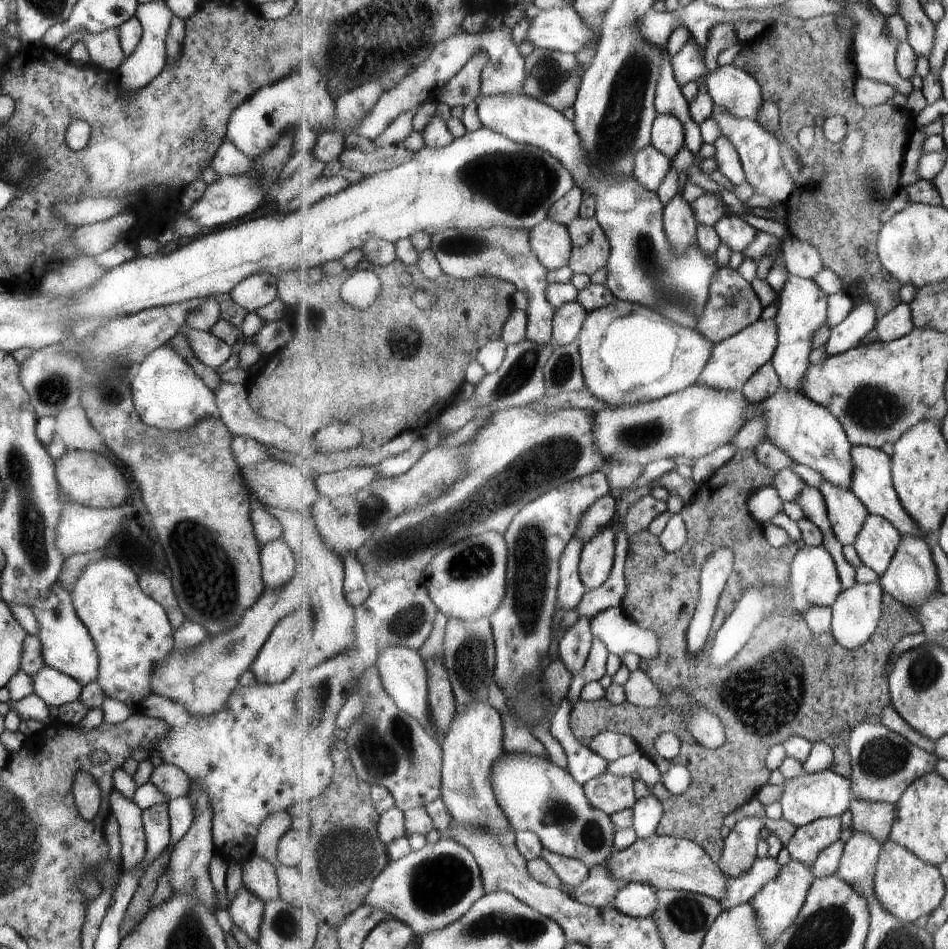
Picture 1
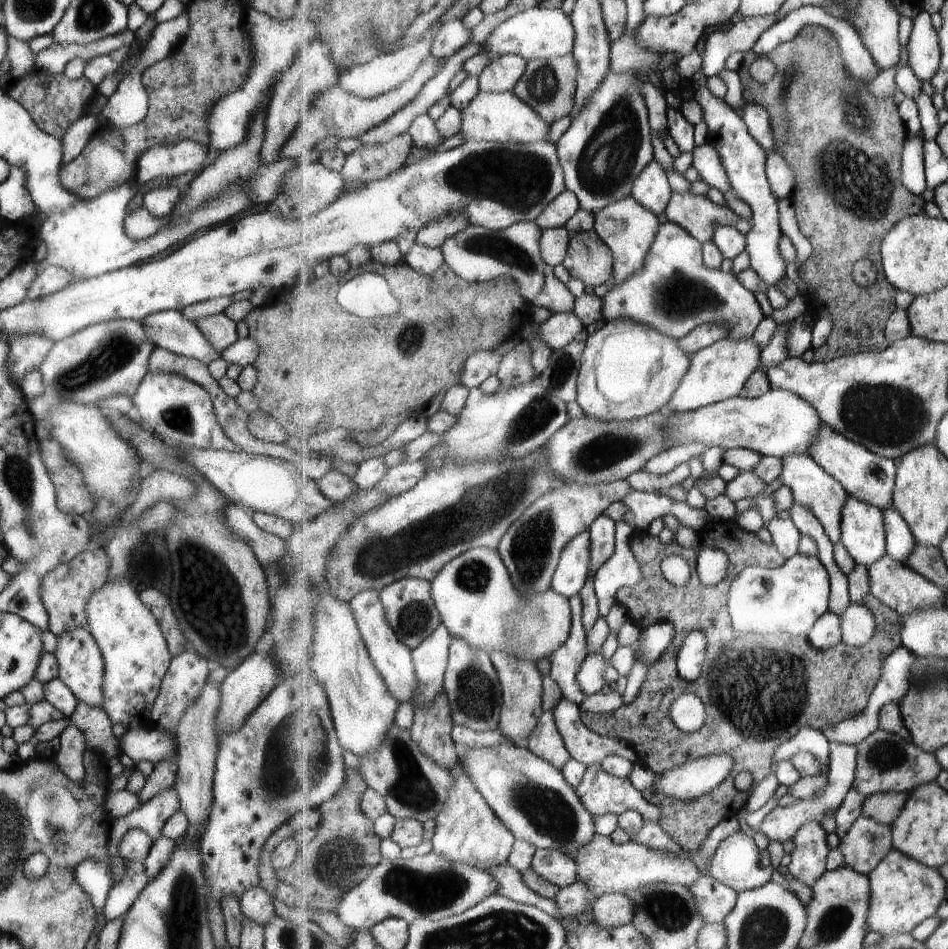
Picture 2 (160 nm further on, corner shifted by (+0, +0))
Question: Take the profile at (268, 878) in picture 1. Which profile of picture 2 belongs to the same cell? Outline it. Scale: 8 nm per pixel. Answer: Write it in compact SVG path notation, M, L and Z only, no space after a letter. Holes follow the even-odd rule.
M259 884L245 889L239 906L243 916L264 927L274 916L273 895L270 895Z

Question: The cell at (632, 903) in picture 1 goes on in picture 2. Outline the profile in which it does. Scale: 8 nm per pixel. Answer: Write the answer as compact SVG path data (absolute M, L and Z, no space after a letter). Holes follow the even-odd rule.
M626 893L598 897L594 902L594 922L601 928L612 929L628 925L634 919L635 904Z

